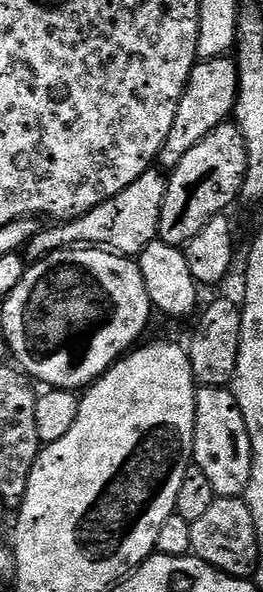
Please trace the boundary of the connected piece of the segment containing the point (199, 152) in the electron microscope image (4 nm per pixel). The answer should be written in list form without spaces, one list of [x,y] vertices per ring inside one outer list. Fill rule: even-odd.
[[[232,121],[224,122],[211,132],[168,175],[169,188],[163,202],[159,224],[160,241],[184,247],[215,216],[226,213],[229,205],[241,197],[243,176],[247,172],[247,144],[243,132]]]

